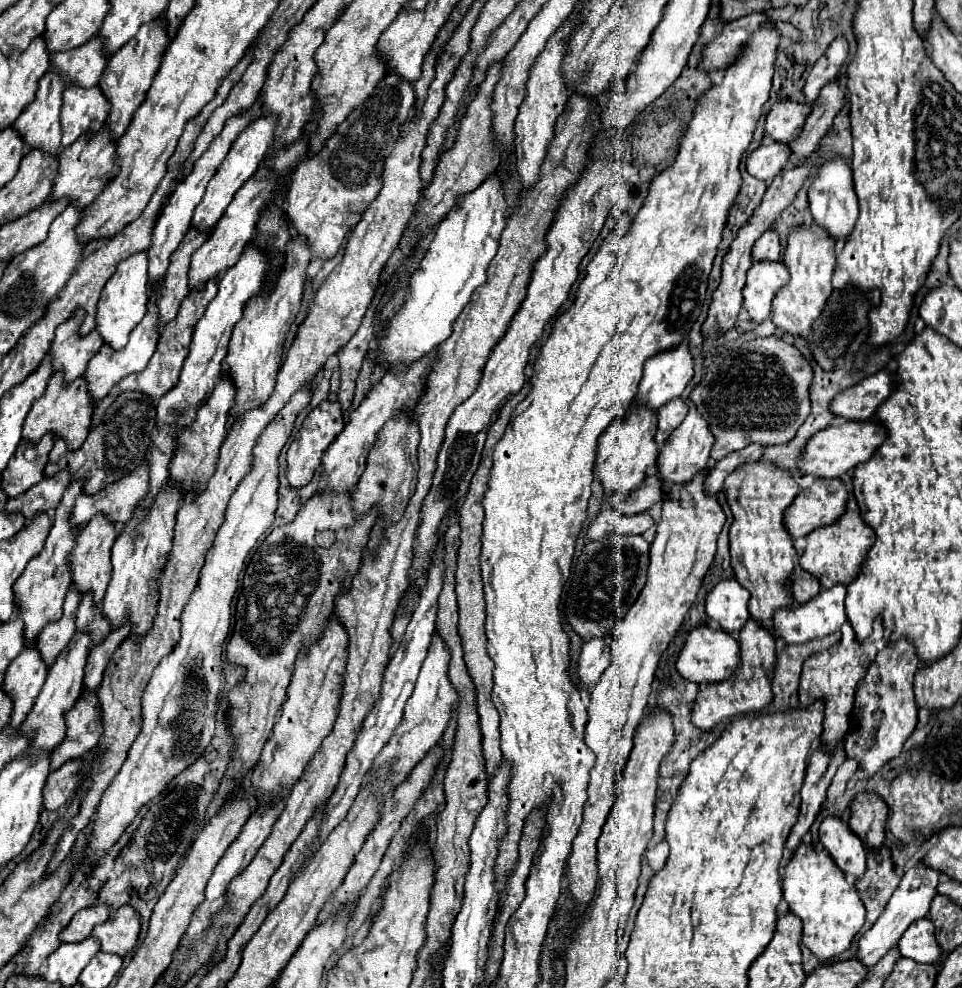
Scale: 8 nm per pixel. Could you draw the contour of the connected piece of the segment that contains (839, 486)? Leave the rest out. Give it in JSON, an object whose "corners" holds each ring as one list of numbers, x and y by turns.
{"corners":[[815,479,815,483,793,499,783,513,783,525,793,539,807,535,809,531,833,523,839,513,845,511,847,491,841,479]]}

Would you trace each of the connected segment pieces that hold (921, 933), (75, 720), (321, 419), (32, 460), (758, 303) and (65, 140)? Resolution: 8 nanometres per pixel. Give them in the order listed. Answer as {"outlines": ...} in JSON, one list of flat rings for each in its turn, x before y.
{"outlines":[[[927,917,917,919,909,925,909,929,899,939,897,949,903,957,909,957,917,963,937,963,941,957,935,929,931,927,931,921]],[[97,693,81,695,75,707,65,715,67,737,51,753,51,771,59,769,71,759,81,759,83,753,93,749,101,737,101,719,99,719,99,701]],[[323,401,305,417,301,429,293,437,293,443,289,445,289,451,287,451,287,467,289,467,287,479,289,479,291,489,299,489,311,483,313,473,319,467,319,457,335,441,335,435,339,435,341,429,343,429,343,413,339,411,339,403,335,401]],[[45,435,39,443,19,443,19,451,15,451,15,459,7,465,1,475,3,491,7,497,19,497,33,485,43,479,43,467,47,463,47,455,53,447,55,435]],[[753,263,747,271,747,283,743,287,743,307,750,318,762,323,771,313,771,303,779,287,787,283,787,269,783,263]],[[67,87,63,91,63,107,61,107,61,145,69,147,81,135,91,135,99,131,107,119,107,99,99,95,99,87,81,89]]]}

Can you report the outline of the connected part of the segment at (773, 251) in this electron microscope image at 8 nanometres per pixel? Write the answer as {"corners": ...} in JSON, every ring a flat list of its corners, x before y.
{"corners":[[765,231,753,245,751,251,753,261,779,261,781,259,781,245,779,235,775,231]]}

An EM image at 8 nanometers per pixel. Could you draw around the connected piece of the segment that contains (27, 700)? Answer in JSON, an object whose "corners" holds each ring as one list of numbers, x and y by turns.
{"corners":[[31,647,31,651,21,651,19,657,7,667,5,679,3,679,3,693,13,701,13,713,11,713,11,727,17,729,31,707,35,705,35,699,45,683,47,667,39,659,37,647]]}

